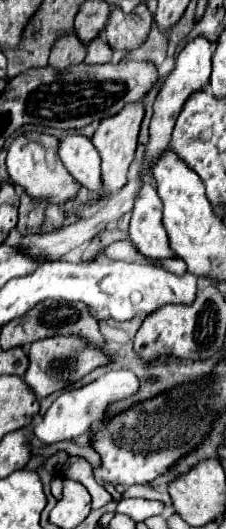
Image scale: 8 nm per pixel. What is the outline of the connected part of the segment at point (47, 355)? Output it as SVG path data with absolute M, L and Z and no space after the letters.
M53 336L45 340L37 340L29 348L29 370L25 374L25 382L33 390L37 398L45 398L53 394L55 390L67 388L67 384L73 384L81 380L85 374L89 374L93 368L105 364L107 358L97 346L89 346L85 340L79 340L77 336Z

